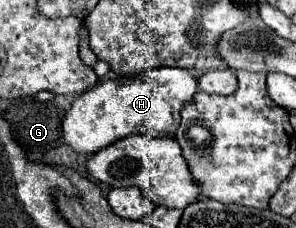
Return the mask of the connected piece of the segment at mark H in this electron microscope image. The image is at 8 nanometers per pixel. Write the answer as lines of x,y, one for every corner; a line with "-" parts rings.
173,67
171,71
149,71
133,77
107,79
75,97
61,123
63,139
73,151
95,155
115,141
135,133
151,137
173,137
181,121
179,111
187,101
193,99
195,93
197,79
179,67

